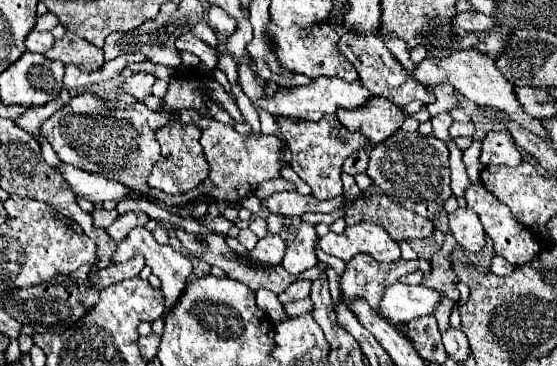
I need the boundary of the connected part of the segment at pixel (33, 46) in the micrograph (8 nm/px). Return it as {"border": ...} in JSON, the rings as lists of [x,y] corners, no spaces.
{"border":[[[31,31],[29,35],[27,35],[27,39],[25,39],[25,47],[27,47],[27,51],[31,51],[31,53],[45,53],[45,51],[49,51],[49,47],[53,45],[53,35],[49,33],[49,31],[45,31],[45,33],[41,33],[41,31]]]}

